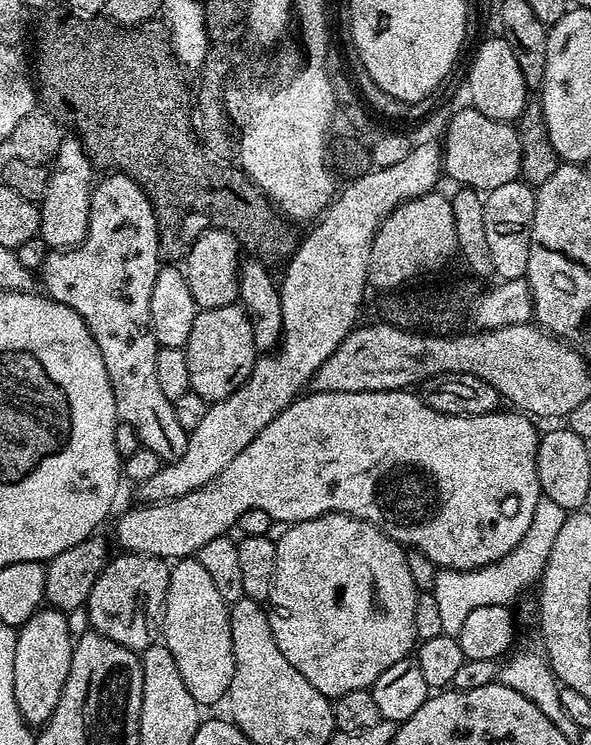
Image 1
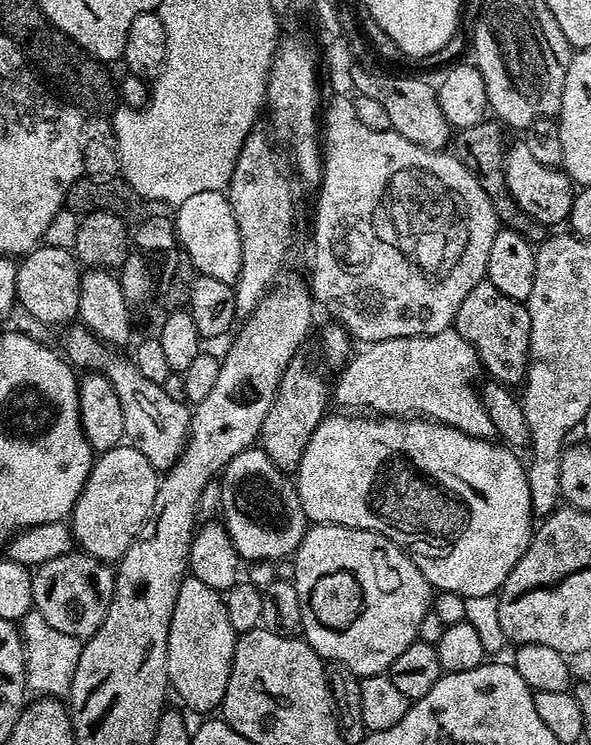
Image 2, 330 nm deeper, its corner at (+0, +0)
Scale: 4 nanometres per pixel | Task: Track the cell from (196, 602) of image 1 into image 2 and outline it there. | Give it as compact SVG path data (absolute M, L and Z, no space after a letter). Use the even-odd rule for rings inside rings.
M191 574L185 575L182 586L178 586L178 602L174 602L174 614L170 618L168 682L174 696L190 711L212 714L223 705L237 635L226 615L223 595L210 590L206 582L198 582Z

